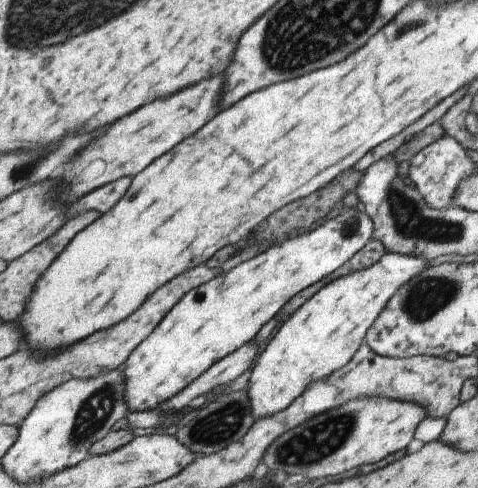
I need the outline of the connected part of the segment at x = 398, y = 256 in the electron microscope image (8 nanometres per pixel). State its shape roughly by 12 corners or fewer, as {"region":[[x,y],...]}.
{"region":[[424,256],[333,277],[260,352],[255,420],[344,368]]}

